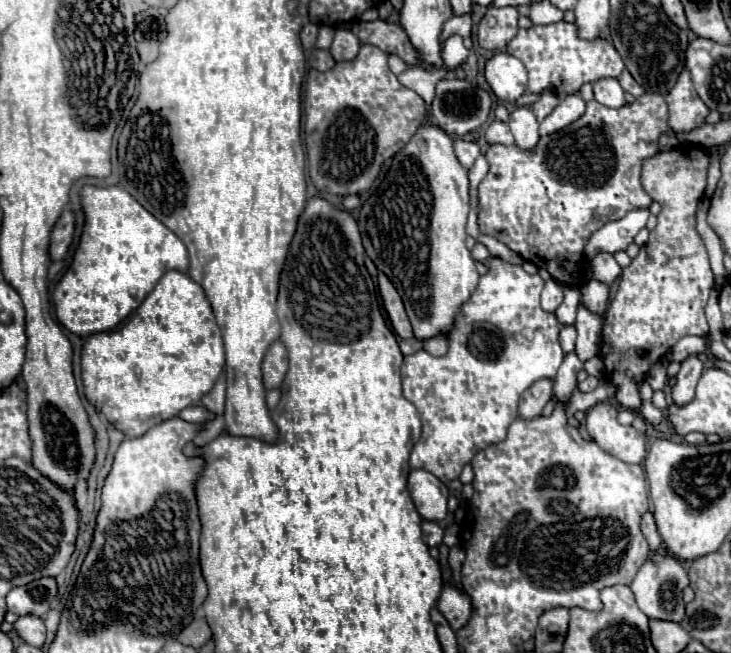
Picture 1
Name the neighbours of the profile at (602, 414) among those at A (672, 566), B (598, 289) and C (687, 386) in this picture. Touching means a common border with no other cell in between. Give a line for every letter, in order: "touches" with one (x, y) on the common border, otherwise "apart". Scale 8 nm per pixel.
A: apart
B: apart
C: apart

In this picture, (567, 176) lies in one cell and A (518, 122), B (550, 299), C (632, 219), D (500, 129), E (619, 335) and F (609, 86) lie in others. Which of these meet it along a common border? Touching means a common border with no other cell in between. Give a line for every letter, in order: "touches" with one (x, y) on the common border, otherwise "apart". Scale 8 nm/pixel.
A: touches (527, 148)
B: touches (557, 281)
C: touches (605, 224)
D: touches (500, 143)
E: touches (640, 175)
F: touches (608, 106)

